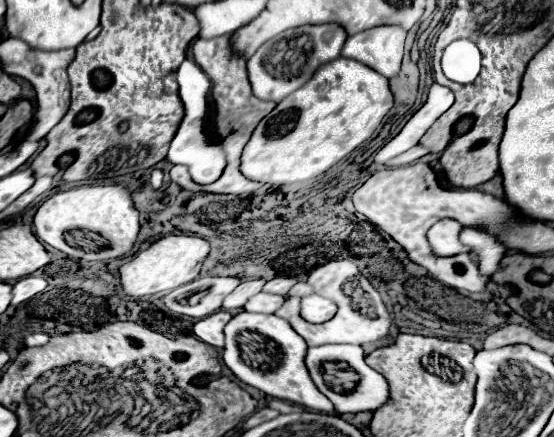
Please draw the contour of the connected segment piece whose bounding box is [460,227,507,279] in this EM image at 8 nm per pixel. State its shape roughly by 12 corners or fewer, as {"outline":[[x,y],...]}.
{"outline":[[464,227],[460,241],[492,279],[507,248],[500,237]]}

